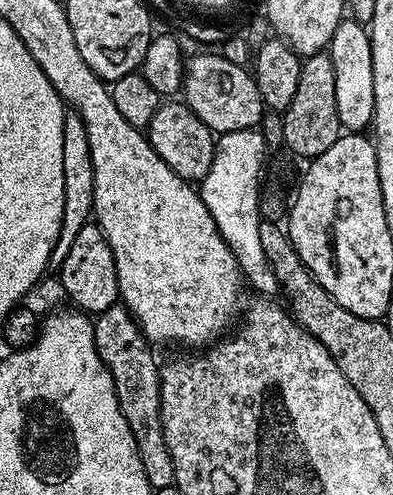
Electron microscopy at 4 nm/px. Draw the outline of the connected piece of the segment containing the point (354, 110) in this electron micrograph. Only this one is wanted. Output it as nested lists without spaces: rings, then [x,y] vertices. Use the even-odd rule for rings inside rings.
[[[345,18],[337,26],[329,45],[333,74],[337,85],[337,118],[340,129],[359,134],[372,127],[373,114],[373,50],[370,31],[354,18]]]

